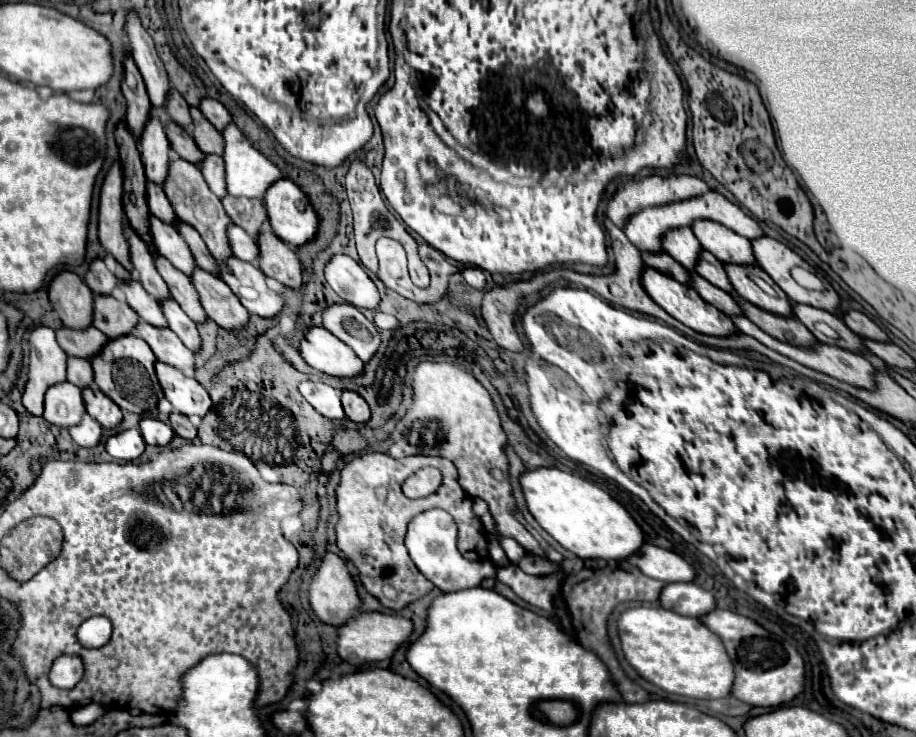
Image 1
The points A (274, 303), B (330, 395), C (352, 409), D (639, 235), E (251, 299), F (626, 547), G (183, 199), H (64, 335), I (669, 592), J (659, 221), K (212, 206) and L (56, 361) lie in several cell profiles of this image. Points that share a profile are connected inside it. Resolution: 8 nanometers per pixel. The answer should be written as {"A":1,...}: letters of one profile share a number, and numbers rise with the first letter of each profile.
{"A":1,"B":2,"C":3,"D":4,"E":1,"F":5,"G":6,"H":7,"I":8,"J":4,"K":6,"L":9}

